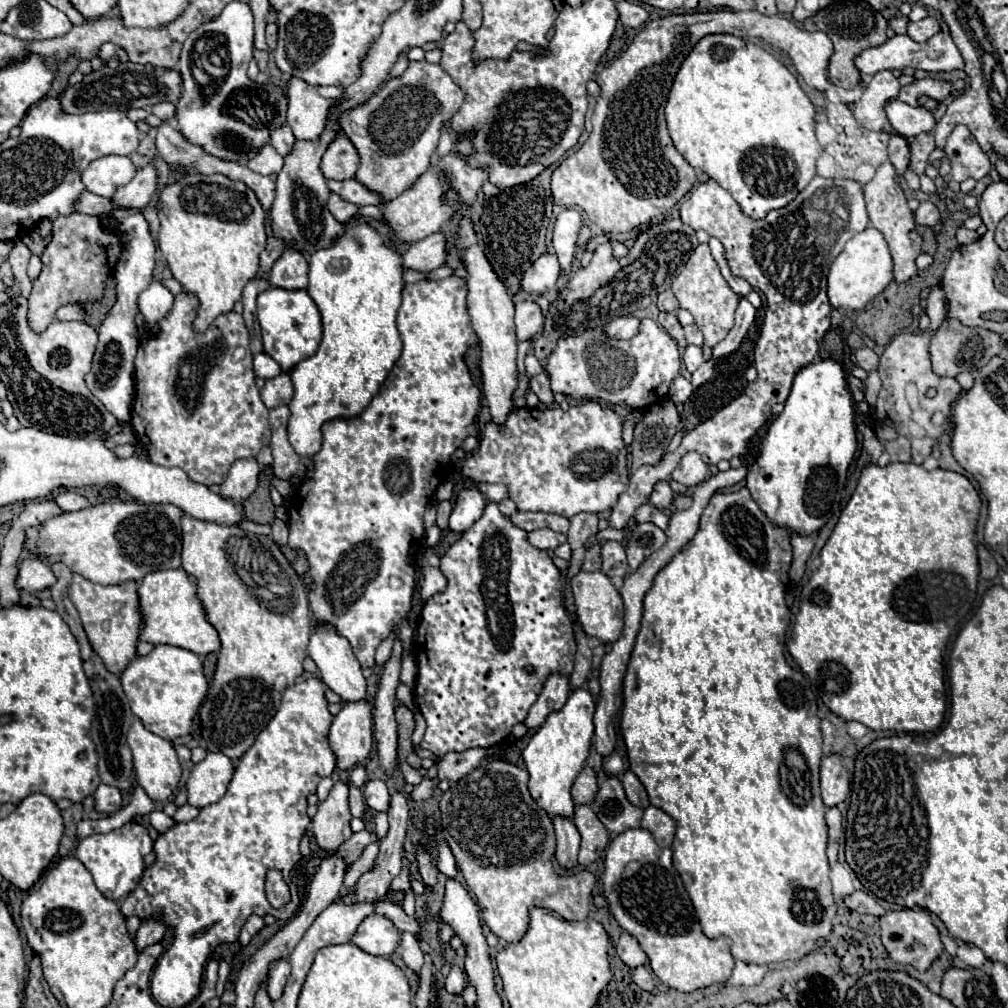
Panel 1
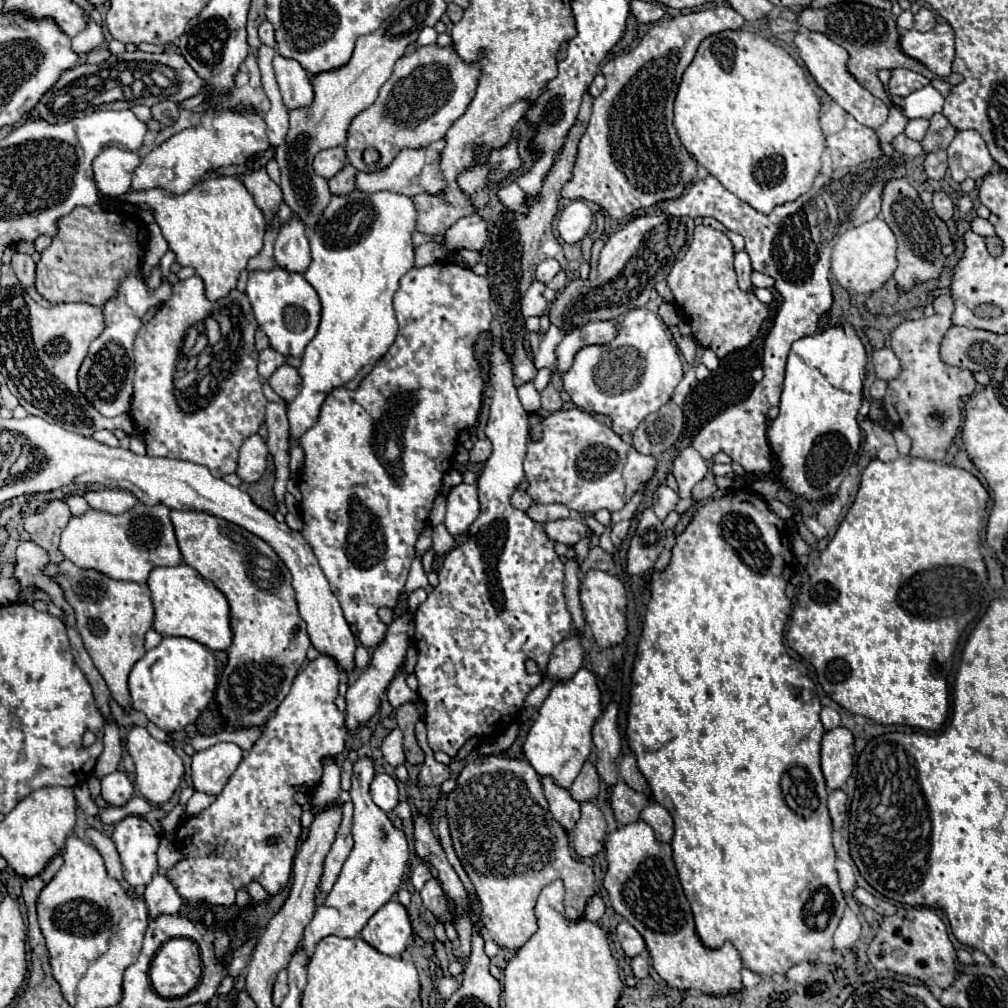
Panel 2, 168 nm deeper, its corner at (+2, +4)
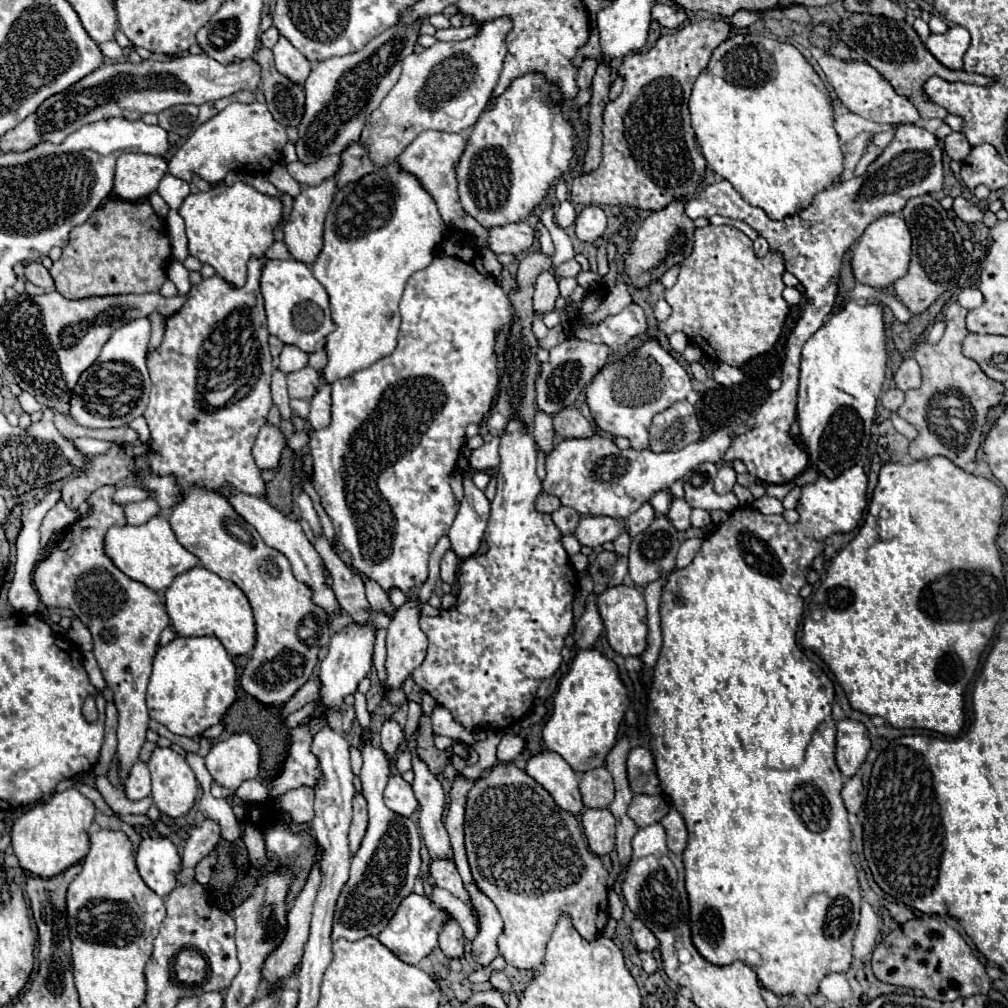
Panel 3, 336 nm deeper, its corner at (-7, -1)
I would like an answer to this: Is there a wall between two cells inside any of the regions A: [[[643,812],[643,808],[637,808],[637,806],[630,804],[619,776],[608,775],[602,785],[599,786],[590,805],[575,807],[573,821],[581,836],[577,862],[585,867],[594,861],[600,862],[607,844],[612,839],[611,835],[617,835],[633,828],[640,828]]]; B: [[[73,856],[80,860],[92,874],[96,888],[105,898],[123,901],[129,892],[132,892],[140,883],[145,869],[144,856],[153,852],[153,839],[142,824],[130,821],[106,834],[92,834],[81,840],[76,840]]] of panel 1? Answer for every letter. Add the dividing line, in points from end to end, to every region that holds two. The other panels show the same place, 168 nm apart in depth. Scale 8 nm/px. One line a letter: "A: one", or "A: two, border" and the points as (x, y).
A: two, border (588, 805), (597, 819), (611, 834)
B: one

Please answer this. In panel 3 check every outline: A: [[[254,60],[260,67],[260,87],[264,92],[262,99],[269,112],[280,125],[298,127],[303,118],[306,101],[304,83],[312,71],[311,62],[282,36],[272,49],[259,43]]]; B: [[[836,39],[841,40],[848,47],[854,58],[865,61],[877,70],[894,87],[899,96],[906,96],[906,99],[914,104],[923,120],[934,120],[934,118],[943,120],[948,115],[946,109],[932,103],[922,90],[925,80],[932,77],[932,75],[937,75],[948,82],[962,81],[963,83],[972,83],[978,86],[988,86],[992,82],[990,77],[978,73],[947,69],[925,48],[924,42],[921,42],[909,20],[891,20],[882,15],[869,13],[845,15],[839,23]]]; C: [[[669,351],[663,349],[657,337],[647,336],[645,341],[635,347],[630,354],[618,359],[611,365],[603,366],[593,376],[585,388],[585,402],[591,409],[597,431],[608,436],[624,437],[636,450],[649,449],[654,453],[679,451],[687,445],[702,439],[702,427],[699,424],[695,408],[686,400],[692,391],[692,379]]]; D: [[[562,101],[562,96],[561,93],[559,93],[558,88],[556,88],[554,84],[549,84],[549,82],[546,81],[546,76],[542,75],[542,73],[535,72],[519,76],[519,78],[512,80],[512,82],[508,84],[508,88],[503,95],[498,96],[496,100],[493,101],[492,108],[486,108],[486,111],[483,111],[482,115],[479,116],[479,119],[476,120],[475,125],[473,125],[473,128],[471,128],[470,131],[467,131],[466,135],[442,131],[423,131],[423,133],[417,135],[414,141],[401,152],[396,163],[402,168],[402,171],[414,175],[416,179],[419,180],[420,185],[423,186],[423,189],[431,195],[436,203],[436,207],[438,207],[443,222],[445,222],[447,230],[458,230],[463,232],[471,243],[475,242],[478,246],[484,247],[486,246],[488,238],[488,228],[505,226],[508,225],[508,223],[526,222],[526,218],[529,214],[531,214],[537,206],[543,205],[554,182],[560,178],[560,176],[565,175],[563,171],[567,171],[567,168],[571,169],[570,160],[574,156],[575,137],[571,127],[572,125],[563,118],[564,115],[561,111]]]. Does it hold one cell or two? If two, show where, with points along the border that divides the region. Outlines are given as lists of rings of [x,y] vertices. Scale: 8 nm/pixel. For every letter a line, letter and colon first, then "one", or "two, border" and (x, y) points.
A: two, border (272, 49), (273, 64), (276, 70), (285, 75), (294, 84), (298, 83), (303, 88)
B: one
C: two, border (685, 400), (676, 401), (659, 412), (651, 420), (648, 426), (648, 448)
D: two, border (465, 135), (462, 153), (455, 164), (459, 202), (466, 212), (487, 228)

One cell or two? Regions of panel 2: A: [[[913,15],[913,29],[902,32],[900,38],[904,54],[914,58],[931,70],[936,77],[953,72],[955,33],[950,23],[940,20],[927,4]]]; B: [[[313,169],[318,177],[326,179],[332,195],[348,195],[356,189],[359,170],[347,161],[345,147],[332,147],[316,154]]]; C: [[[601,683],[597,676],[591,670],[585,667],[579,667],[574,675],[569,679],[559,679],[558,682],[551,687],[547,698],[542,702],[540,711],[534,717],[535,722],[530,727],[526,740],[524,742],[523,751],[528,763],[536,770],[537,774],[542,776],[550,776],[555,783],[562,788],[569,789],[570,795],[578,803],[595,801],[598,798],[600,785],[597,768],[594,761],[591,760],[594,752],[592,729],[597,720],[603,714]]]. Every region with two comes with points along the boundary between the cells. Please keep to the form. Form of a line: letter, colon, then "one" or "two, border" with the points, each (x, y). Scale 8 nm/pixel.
A: two, border (940, 21), (925, 31), (913, 29)
B: two, border (347, 161), (332, 177), (326, 180)
C: two, border (590, 760), (587, 760), (581, 766), (569, 788)

